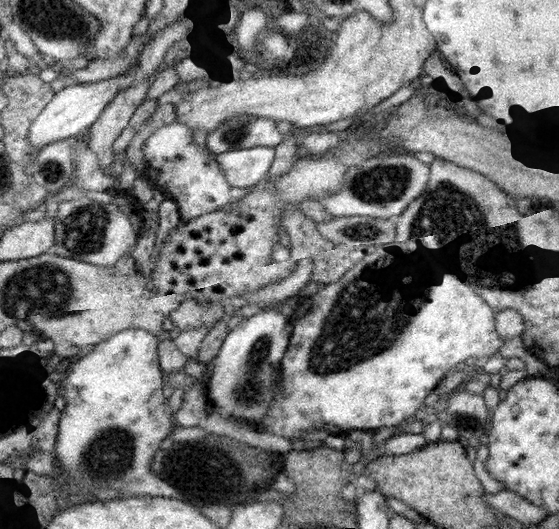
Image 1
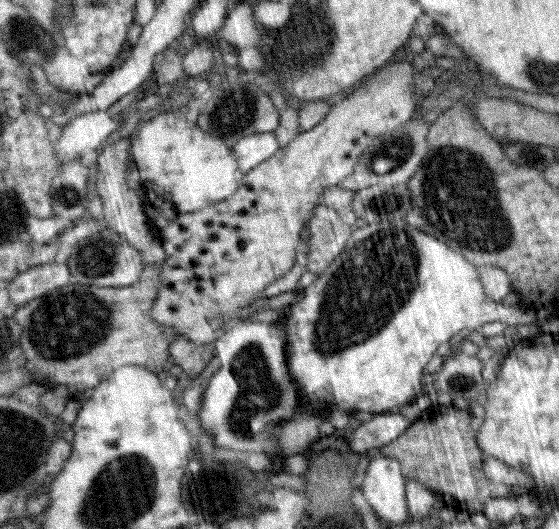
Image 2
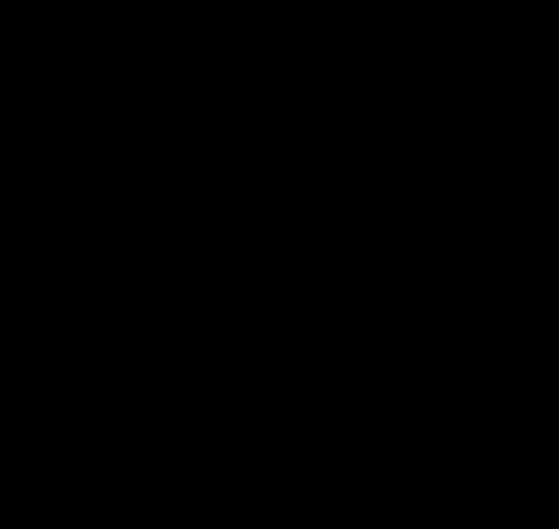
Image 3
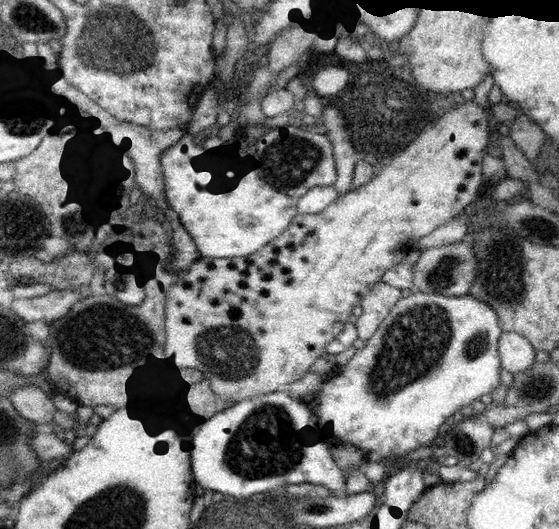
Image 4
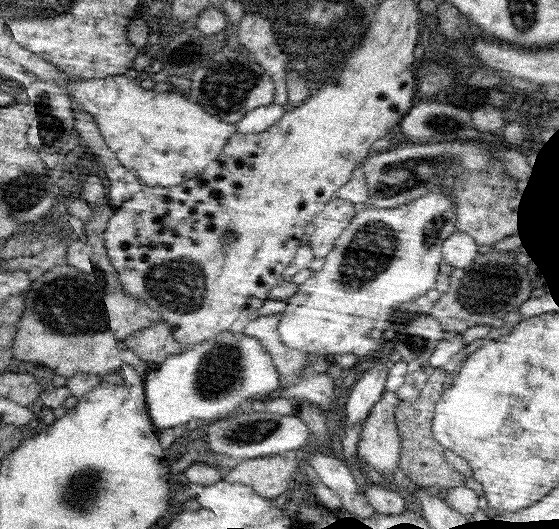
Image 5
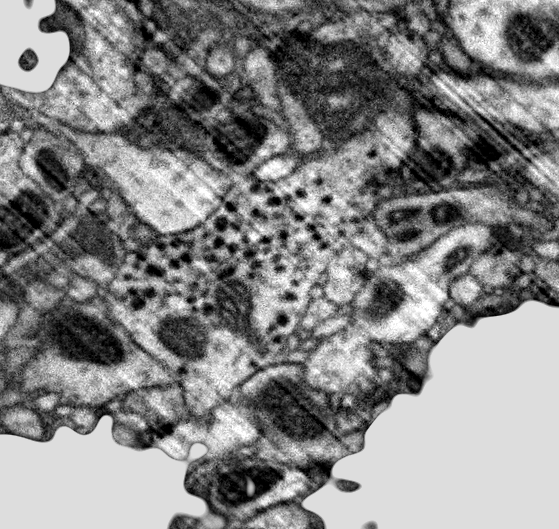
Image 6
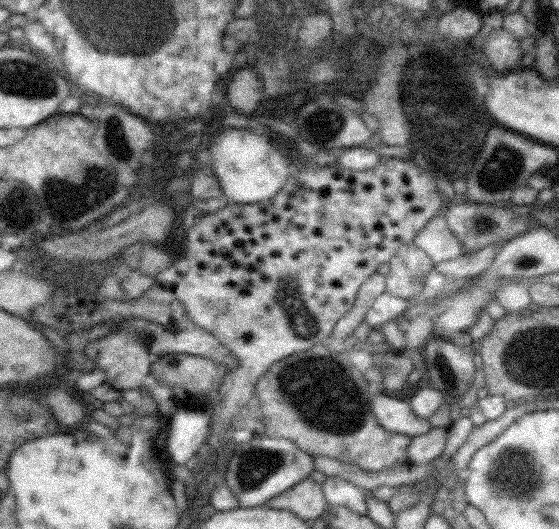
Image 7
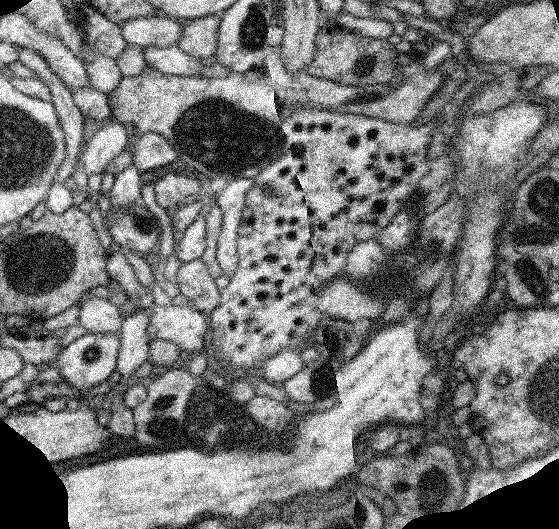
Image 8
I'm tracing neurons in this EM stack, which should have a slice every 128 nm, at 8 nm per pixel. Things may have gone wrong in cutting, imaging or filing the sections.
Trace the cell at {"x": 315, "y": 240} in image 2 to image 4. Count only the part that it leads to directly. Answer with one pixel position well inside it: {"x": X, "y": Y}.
{"x": 375, "y": 308}

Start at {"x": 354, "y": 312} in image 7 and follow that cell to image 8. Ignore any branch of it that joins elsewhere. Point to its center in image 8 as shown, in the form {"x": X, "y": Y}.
{"x": 230, "y": 199}

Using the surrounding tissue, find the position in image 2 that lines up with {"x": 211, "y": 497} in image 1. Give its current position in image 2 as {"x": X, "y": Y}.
{"x": 233, "y": 518}

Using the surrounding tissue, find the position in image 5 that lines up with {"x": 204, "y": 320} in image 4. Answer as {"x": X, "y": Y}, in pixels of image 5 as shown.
{"x": 151, "y": 253}

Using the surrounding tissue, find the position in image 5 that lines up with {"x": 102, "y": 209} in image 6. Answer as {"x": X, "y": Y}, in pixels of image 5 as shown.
{"x": 95, "y": 157}

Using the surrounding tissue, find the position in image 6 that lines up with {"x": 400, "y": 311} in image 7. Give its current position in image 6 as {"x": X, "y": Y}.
{"x": 351, "y": 314}

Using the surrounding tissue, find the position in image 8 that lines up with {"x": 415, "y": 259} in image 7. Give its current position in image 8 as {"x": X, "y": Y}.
{"x": 198, "y": 298}

